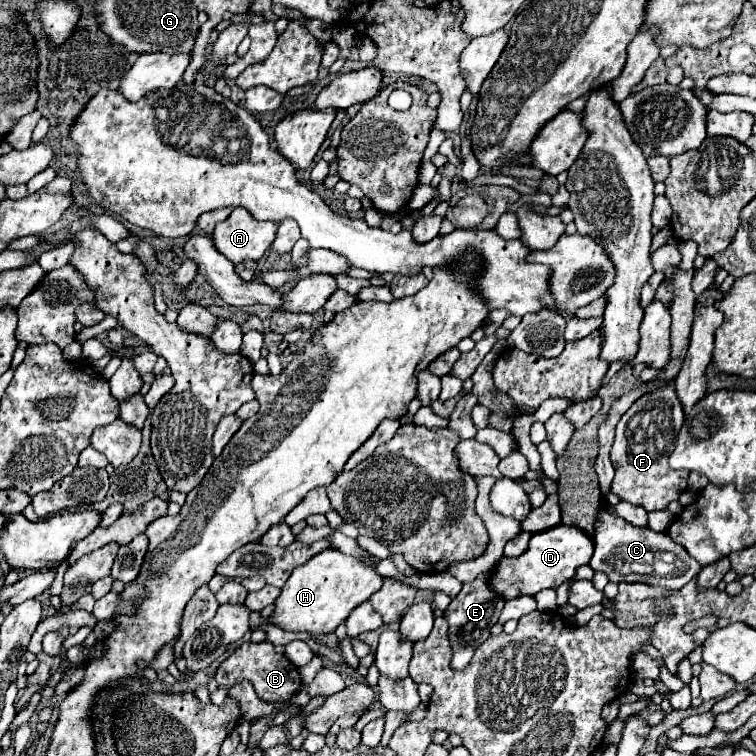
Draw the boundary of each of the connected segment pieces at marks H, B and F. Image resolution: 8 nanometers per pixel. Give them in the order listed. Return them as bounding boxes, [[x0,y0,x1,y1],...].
[[269,549,383,637],[215,641,301,703],[611,387,687,511]]

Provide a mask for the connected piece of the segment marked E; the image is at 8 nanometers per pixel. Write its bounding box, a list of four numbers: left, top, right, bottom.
[445,573,505,671]

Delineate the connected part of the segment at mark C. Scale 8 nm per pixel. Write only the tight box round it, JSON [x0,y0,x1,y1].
[589,509,701,589]

